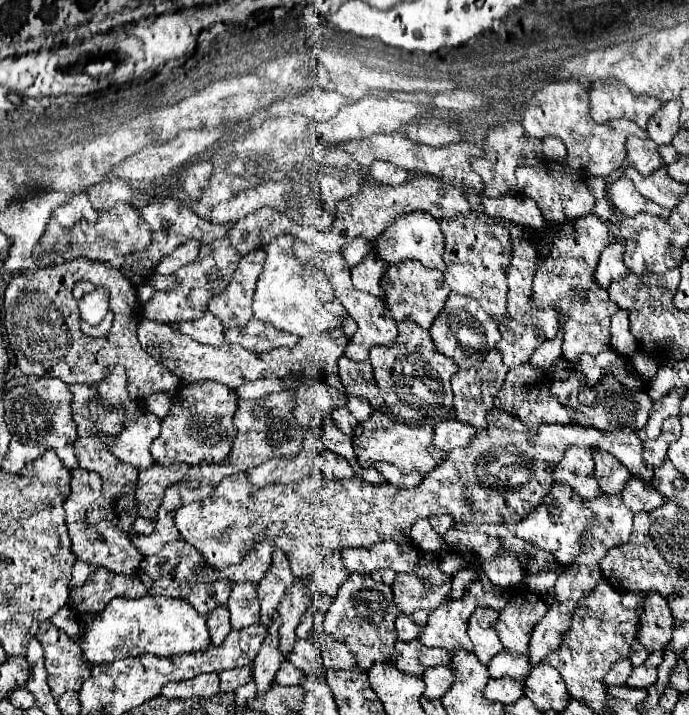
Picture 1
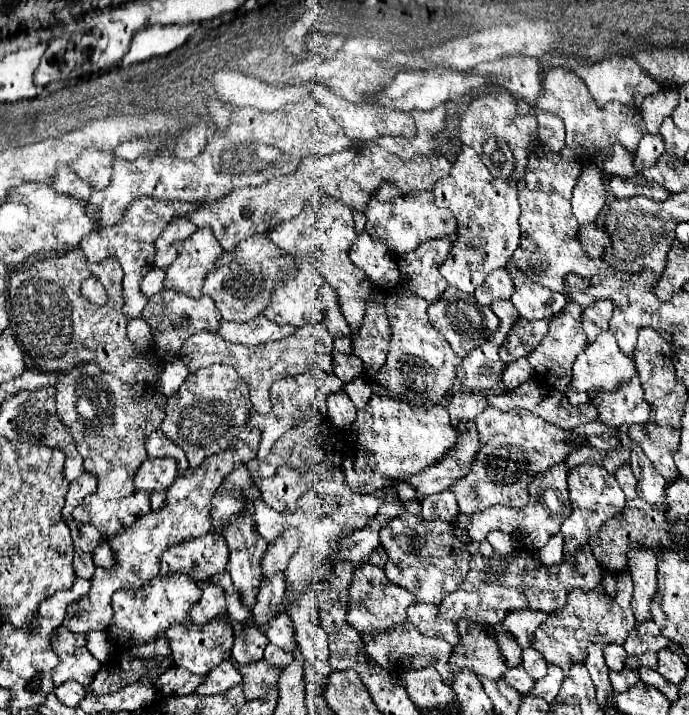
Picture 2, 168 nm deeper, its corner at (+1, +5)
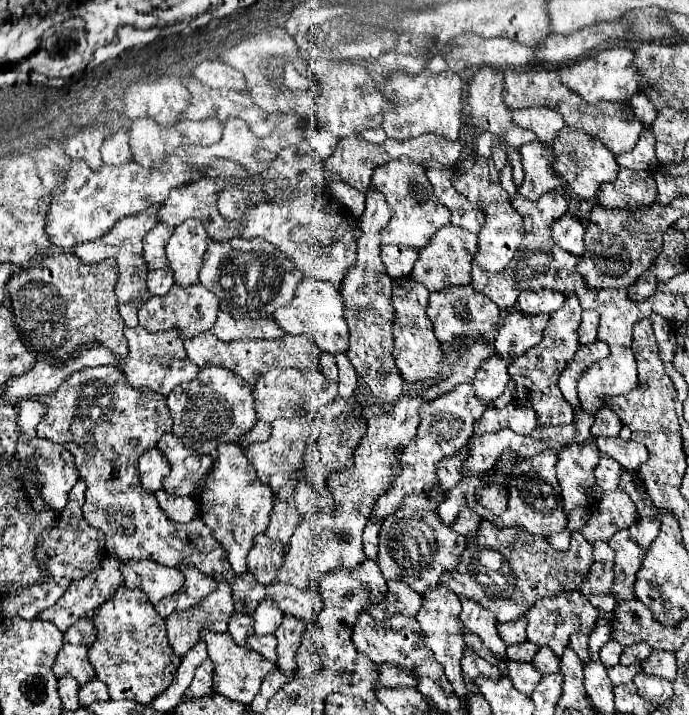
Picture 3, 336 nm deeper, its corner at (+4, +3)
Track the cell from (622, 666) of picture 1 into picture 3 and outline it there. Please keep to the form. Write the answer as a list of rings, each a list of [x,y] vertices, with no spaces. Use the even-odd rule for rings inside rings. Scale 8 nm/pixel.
[[[609,639],[609,641],[601,647],[599,657],[601,657],[601,663],[603,663],[605,667],[613,667],[615,663],[619,663],[621,653],[623,653],[623,647],[621,647],[615,639]]]

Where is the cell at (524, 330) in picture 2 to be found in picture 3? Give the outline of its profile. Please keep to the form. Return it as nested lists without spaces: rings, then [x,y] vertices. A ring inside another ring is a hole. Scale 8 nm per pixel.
[[[513,311],[511,317],[505,319],[493,347],[499,357],[517,357],[525,353],[529,347],[537,345],[543,339],[543,331],[547,327],[549,315],[521,315]]]

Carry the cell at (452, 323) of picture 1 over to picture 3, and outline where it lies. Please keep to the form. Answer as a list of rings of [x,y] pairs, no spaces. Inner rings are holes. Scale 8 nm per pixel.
[[[451,285],[445,291],[431,293],[427,315],[433,323],[437,339],[447,347],[461,345],[465,343],[465,339],[485,339],[493,335],[501,319],[499,307],[493,301],[485,299],[481,293],[473,291],[471,285]]]

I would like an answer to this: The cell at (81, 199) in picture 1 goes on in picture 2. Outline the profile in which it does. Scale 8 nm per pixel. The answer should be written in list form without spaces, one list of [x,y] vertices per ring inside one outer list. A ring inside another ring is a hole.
[[[60,165],[54,181],[52,181],[52,187],[62,191],[62,193],[68,193],[70,197],[76,197],[76,199],[88,199],[92,189],[86,181],[82,181],[74,169],[70,169],[70,165]]]

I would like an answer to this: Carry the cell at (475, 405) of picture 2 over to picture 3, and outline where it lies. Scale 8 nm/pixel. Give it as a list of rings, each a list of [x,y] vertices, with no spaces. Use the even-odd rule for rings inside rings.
[[[495,355],[479,365],[477,375],[473,379],[473,389],[477,399],[491,403],[493,399],[497,399],[497,395],[501,395],[501,391],[505,391],[507,381],[511,379],[507,373],[511,361],[513,359],[501,359]]]

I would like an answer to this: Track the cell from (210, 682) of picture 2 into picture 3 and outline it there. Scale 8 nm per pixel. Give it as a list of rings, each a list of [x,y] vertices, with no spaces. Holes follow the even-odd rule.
[[[205,659],[197,669],[195,669],[195,677],[189,685],[189,689],[185,691],[185,697],[205,697],[205,695],[213,695],[213,673],[215,673],[215,665],[211,663],[211,659]]]

